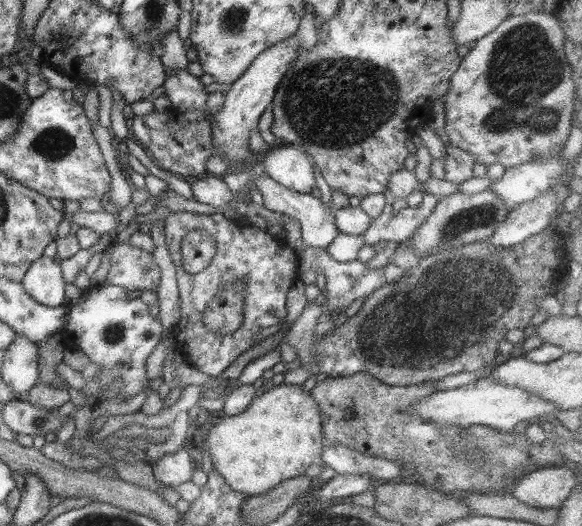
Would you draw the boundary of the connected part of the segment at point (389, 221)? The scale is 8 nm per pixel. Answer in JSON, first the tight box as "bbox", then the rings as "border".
{"bbox":[362,192,439,245],"border":[[[424,192],[421,202],[416,207],[392,210],[392,205],[385,203],[381,214],[372,221],[362,234],[364,243],[374,245],[379,241],[392,241],[400,244],[412,238],[416,228],[424,223],[438,202],[439,196]]]}

